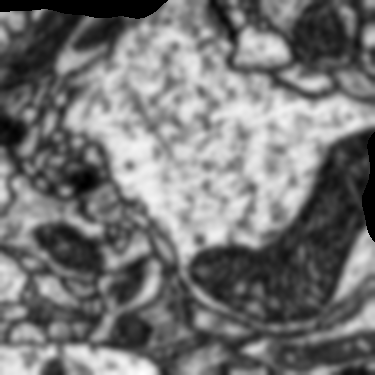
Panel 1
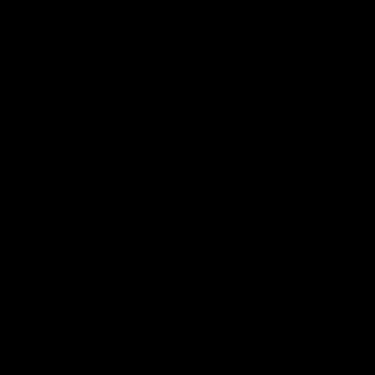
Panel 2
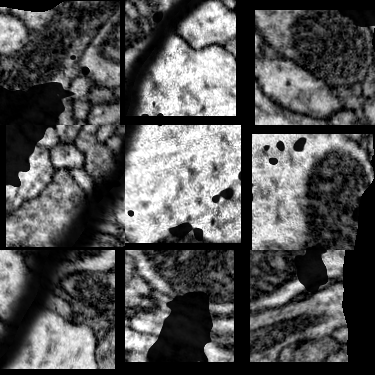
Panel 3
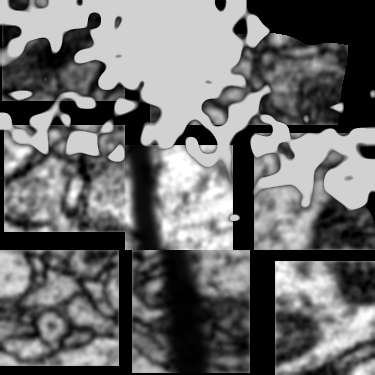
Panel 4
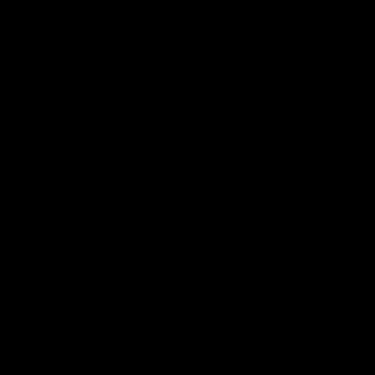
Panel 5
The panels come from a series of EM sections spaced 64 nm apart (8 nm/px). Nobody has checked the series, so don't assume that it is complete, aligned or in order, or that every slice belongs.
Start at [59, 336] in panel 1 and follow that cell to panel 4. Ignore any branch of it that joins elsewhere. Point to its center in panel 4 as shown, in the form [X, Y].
[52, 328]

